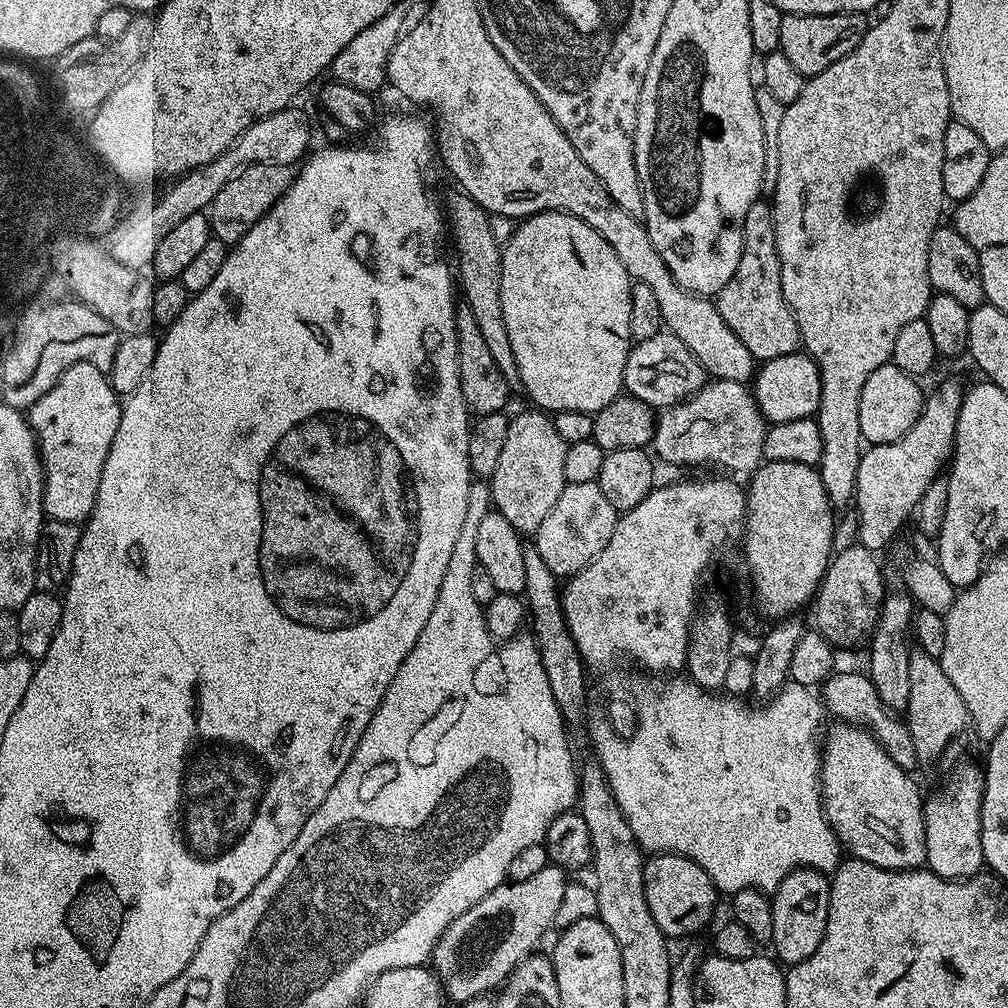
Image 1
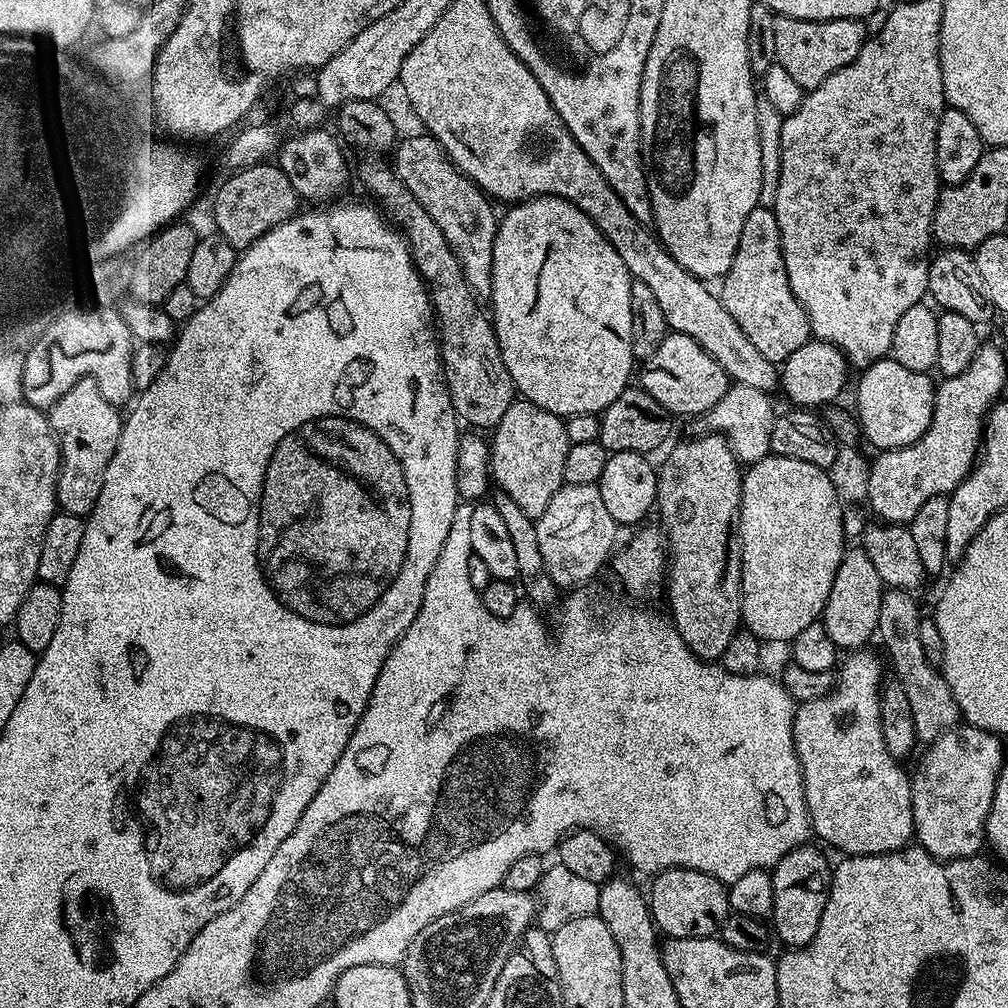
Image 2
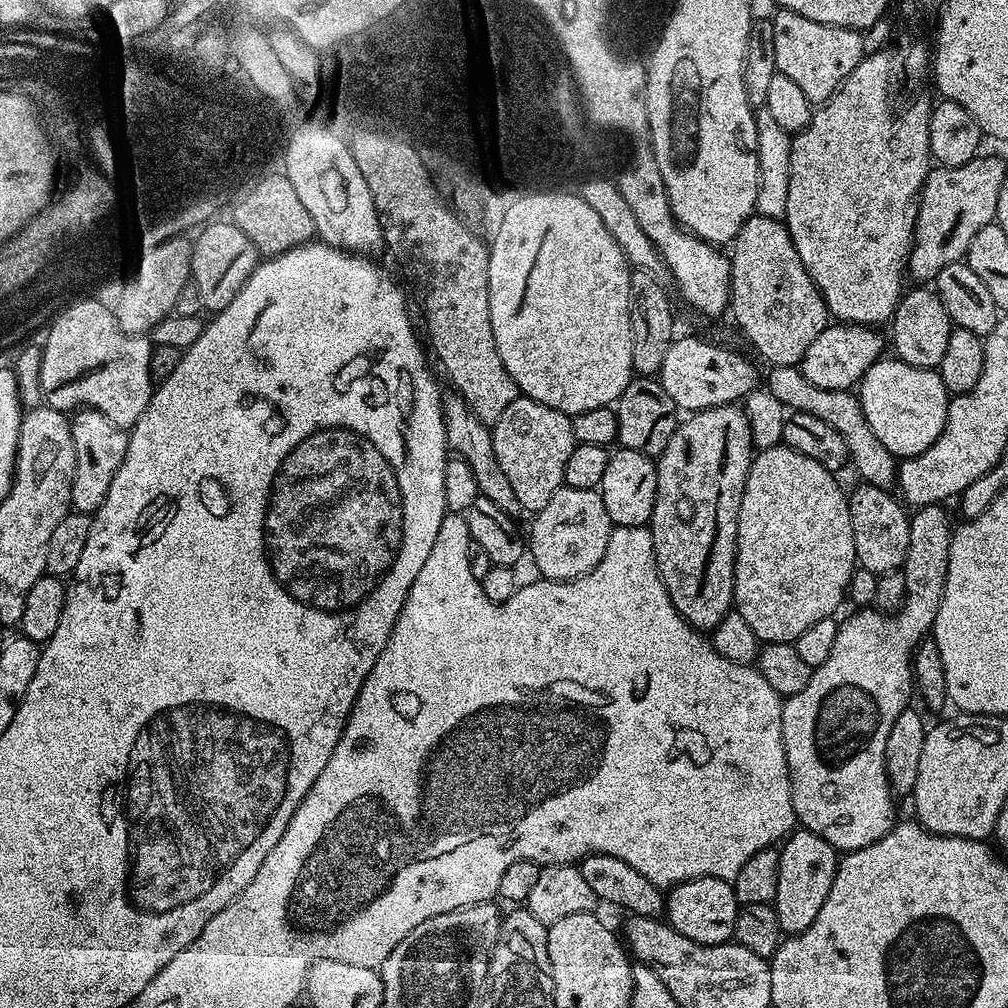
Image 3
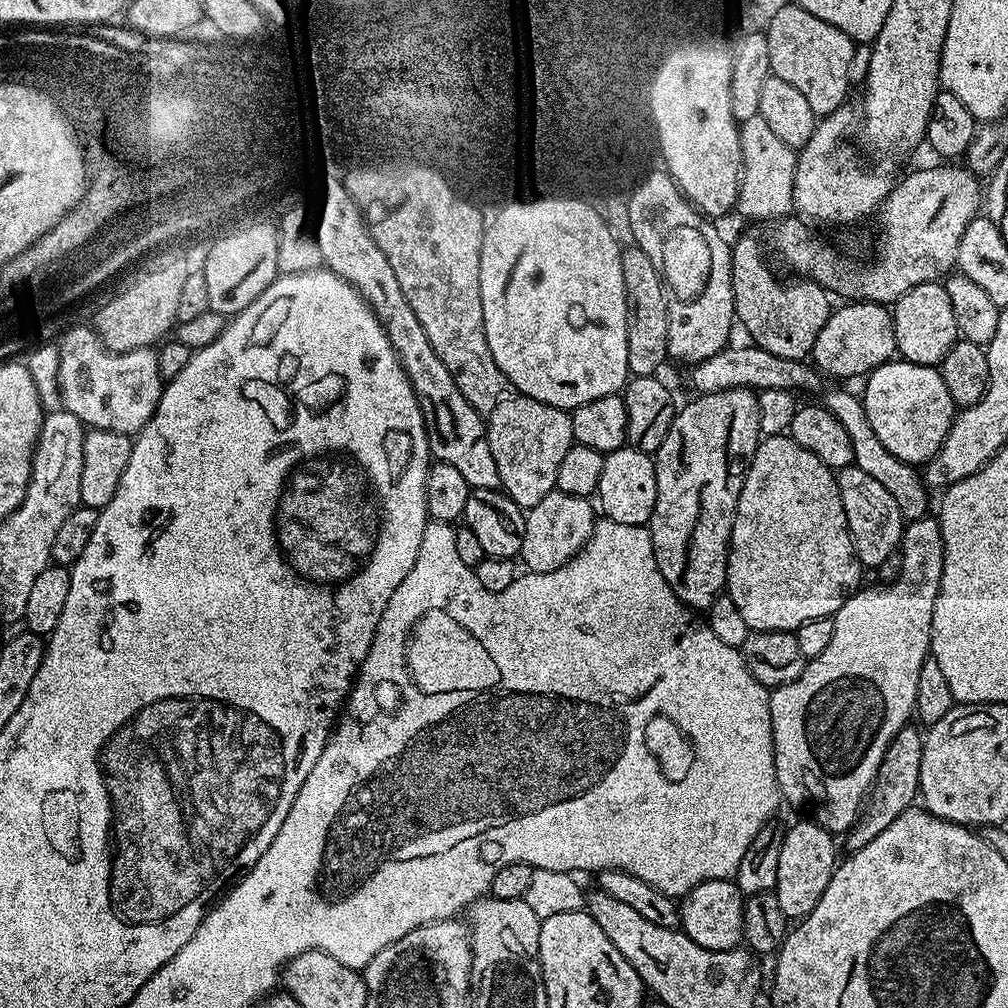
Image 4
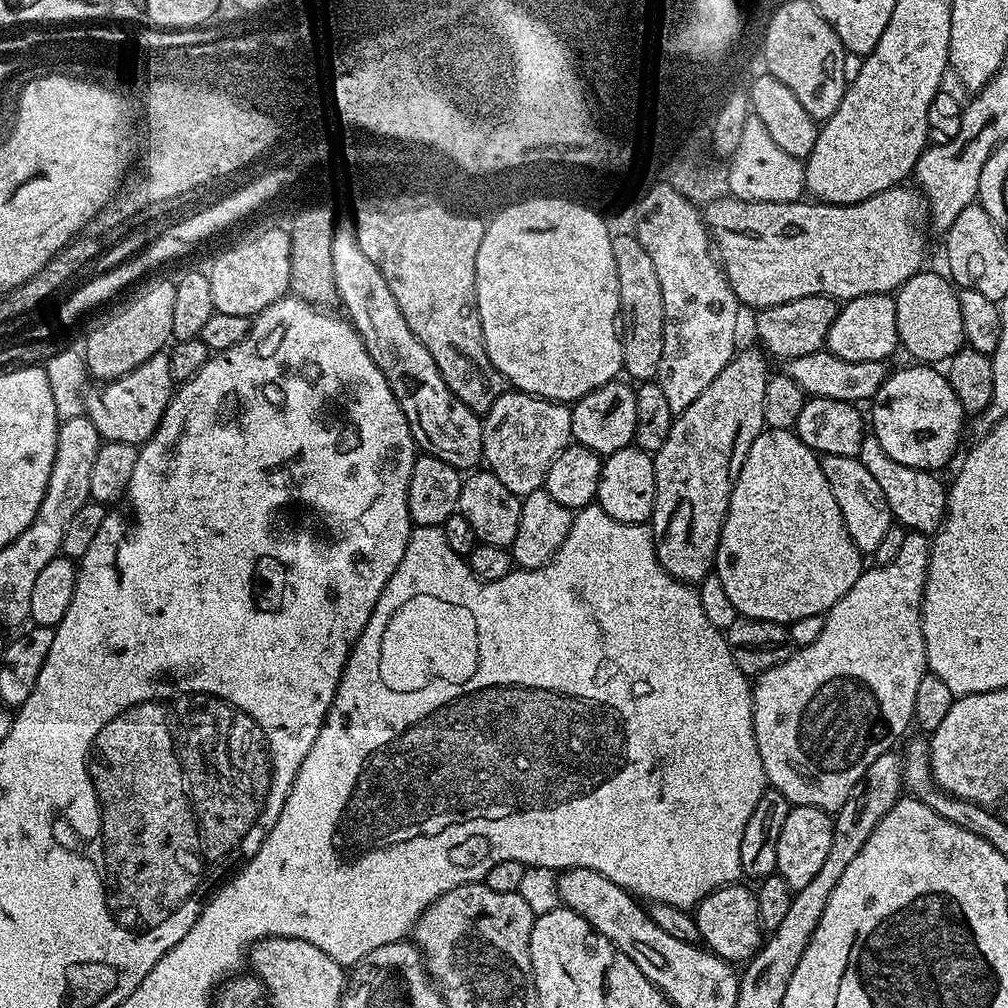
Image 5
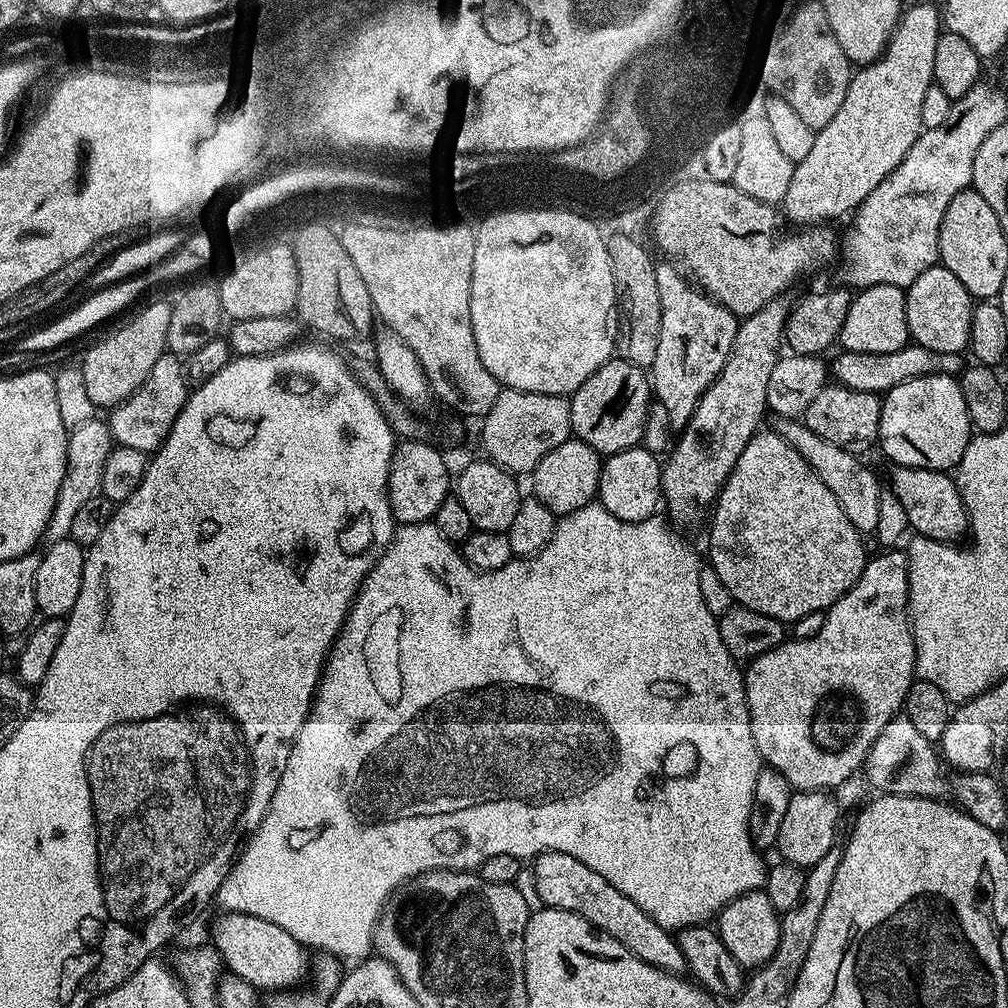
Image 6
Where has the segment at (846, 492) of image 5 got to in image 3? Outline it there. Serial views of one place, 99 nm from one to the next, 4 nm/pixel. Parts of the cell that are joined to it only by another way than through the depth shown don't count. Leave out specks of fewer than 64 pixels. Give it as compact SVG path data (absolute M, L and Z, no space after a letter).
M863 482L857 485L850 492L850 518L854 526L857 565L875 574L903 569L906 550L910 546L910 516L905 505L895 495L892 497L891 491Z

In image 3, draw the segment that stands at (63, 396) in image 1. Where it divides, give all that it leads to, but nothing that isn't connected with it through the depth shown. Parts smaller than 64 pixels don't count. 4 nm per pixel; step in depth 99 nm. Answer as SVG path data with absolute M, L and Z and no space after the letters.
M85 408L77 411L71 417L72 438L74 440L74 482L72 483L72 508L77 512L94 514L106 502L106 494L110 494L110 482L114 482L114 474L122 466L128 449L128 432L123 428L114 426L110 418L106 418L101 412L93 408Z

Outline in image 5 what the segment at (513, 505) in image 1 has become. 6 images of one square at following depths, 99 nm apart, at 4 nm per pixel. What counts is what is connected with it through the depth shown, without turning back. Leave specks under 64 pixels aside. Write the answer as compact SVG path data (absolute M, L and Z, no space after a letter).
M505 390L498 402L483 413L482 423L483 463L487 471L494 473L506 490L521 498L543 489L554 458L573 443L571 407L559 400L544 400L525 392Z

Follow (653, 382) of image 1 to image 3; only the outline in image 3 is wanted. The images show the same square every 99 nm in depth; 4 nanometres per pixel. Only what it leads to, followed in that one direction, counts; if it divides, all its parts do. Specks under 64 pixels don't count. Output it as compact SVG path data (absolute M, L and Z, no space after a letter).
M694 336L673 339L670 350L666 350L666 358L662 358L662 366L658 379L674 398L677 409L685 413L701 412L714 406L735 404L744 397L757 391L762 384L762 372L755 368L740 352L731 352L720 344L707 344Z

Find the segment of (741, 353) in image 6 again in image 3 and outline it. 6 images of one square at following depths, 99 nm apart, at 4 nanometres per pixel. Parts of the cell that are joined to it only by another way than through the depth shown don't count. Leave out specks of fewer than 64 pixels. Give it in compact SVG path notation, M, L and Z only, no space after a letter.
M739 403L693 412L684 419L677 423L670 442L666 442L666 450L656 460L658 490L650 521L652 549L660 577L678 614L697 630L713 630L733 607L738 514L754 445L750 422Z

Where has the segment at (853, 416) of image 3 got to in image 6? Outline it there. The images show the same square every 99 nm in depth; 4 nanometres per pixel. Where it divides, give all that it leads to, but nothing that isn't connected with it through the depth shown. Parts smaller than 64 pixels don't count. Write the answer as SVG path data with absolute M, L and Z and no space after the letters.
M893 467L890 491L906 510L909 529L917 536L931 540L956 542L969 531L968 511L960 497L960 488L947 471L935 472L929 468Z

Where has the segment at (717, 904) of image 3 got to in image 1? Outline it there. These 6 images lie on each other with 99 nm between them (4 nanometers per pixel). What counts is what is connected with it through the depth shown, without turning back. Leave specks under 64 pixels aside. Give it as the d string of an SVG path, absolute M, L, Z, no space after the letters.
M672 852L652 854L644 861L644 893L646 894L646 906L650 906L650 914L654 914L654 922L658 922L658 930L662 930L665 937L692 936L700 932L712 920L716 912L716 899L718 893L712 885L712 878L694 862L685 856L676 856Z

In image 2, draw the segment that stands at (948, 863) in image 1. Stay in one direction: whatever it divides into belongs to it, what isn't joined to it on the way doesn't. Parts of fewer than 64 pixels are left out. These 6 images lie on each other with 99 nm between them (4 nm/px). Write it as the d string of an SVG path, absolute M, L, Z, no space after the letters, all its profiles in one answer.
M957 726L950 729L942 738L923 749L924 757L911 773L912 809L914 810L914 840L936 860L961 860L967 856L977 855L980 847L986 844L988 815L998 782L998 774L1006 762L1004 744L995 732L987 732L971 726Z

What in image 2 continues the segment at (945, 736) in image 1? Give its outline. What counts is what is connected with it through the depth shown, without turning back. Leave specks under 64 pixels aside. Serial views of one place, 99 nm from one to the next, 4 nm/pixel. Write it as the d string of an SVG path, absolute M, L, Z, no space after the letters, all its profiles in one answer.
M888 588L884 591L876 631L878 640L880 638L884 643L884 648L892 659L892 668L896 671L895 679L902 686L902 690L906 690L906 698L910 701L910 714L914 714L917 741L927 746L942 738L942 734L957 727L962 717L958 697L950 690L937 665L928 661L926 650L922 650L922 641L918 634L922 613L912 596L915 595L907 588Z

